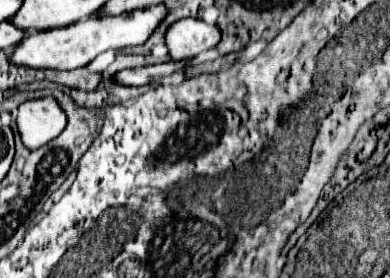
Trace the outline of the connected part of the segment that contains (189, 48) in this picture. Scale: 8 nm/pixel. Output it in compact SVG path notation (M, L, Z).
M181 19L173 23L165 35L173 61L191 59L221 41L217 25L207 25L201 19Z

